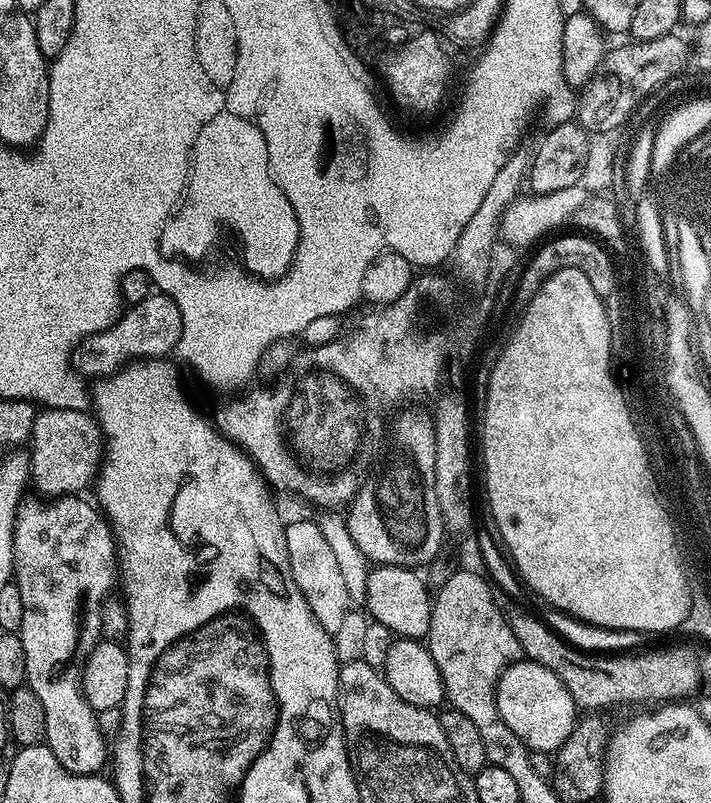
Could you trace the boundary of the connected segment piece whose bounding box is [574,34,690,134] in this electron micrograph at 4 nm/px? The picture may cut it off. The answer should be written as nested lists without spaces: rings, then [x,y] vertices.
[[[680,34],[654,38],[653,40],[641,40],[639,42],[627,42],[617,48],[609,47],[601,59],[600,65],[591,78],[579,89],[580,97],[576,100],[575,123],[579,124],[585,132],[610,132],[615,133],[629,119],[633,119],[636,108],[651,92],[662,82],[666,82],[671,76],[681,75],[685,71],[684,63],[690,60],[690,44],[680,37]]]

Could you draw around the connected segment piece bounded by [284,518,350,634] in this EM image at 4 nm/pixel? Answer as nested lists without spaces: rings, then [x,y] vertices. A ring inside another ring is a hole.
[[[315,519],[288,520],[284,526],[286,534],[286,554],[290,554],[290,570],[294,574],[294,582],[298,582],[298,590],[306,598],[314,618],[328,631],[335,634],[341,629],[350,611],[350,601],[346,594],[346,586],[338,567],[335,555],[326,543],[322,530],[318,530]]]

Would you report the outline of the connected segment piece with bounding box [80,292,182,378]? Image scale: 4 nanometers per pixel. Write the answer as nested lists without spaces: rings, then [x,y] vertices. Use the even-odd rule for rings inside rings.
[[[161,292],[142,299],[130,312],[123,313],[111,328],[91,337],[81,371],[92,378],[112,375],[122,365],[135,359],[163,359],[181,345],[182,314],[178,304]]]

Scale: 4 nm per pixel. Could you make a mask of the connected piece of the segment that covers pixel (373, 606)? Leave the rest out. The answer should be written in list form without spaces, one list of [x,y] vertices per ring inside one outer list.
[[[393,564],[373,567],[366,578],[366,594],[362,604],[368,607],[367,615],[373,621],[376,619],[386,631],[393,632],[393,637],[420,640],[428,635],[432,596],[425,577],[419,571]]]

